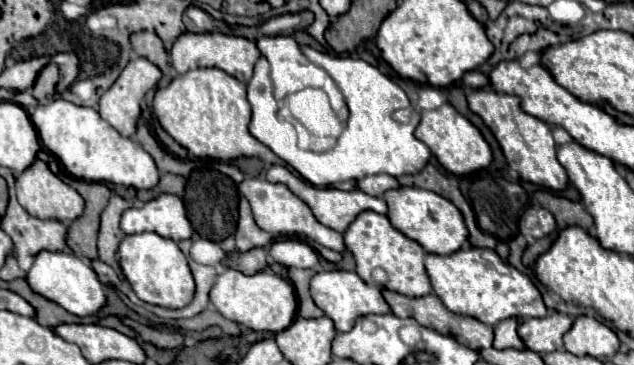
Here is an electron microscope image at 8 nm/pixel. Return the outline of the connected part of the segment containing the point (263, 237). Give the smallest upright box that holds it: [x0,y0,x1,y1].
[236,196,274,252]

